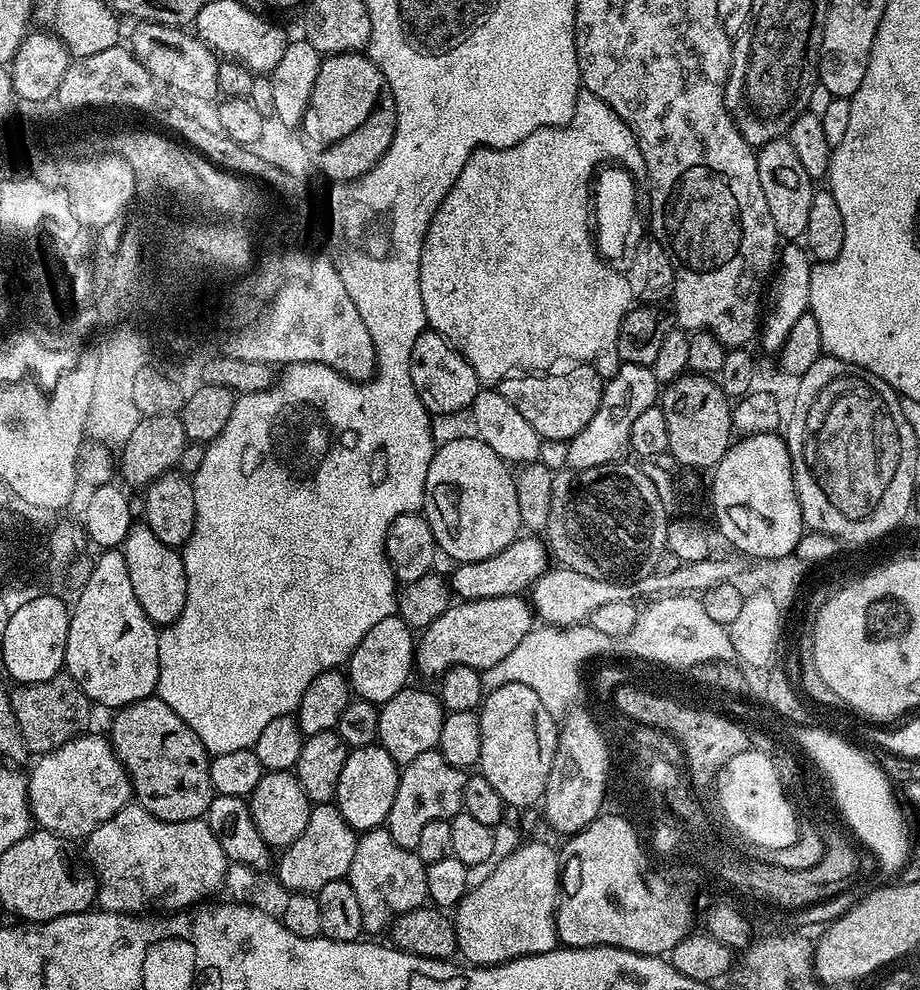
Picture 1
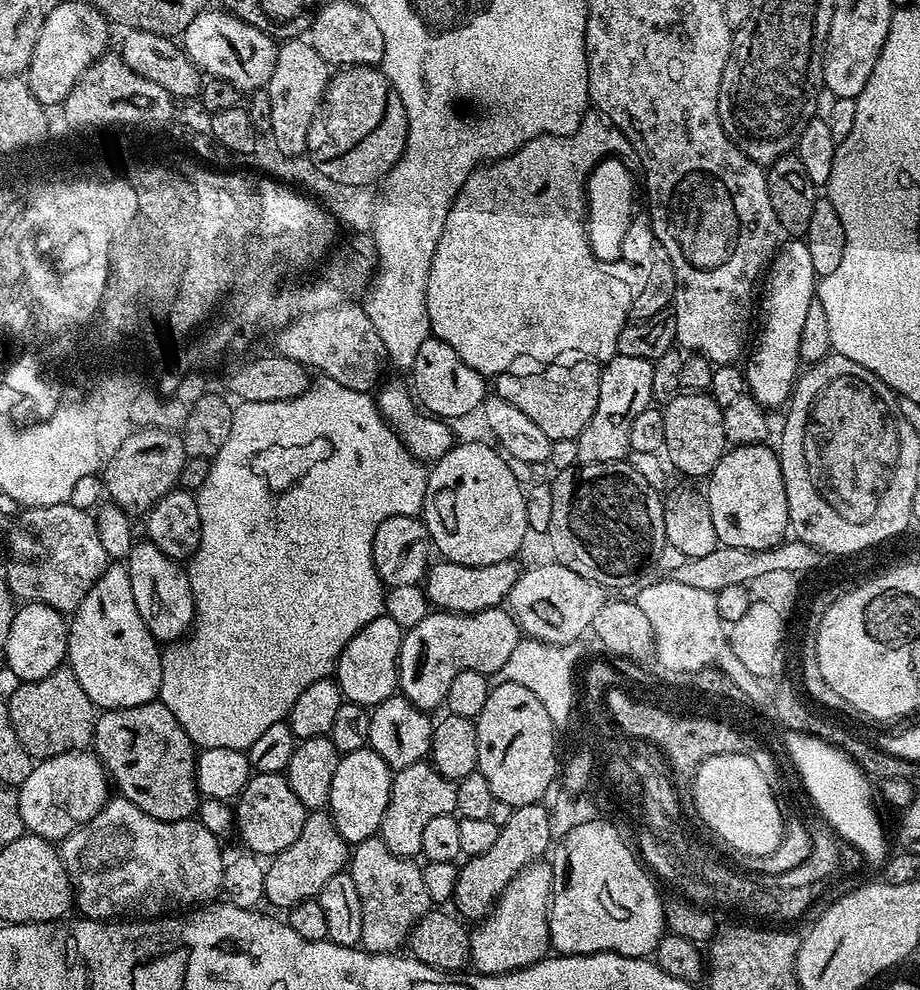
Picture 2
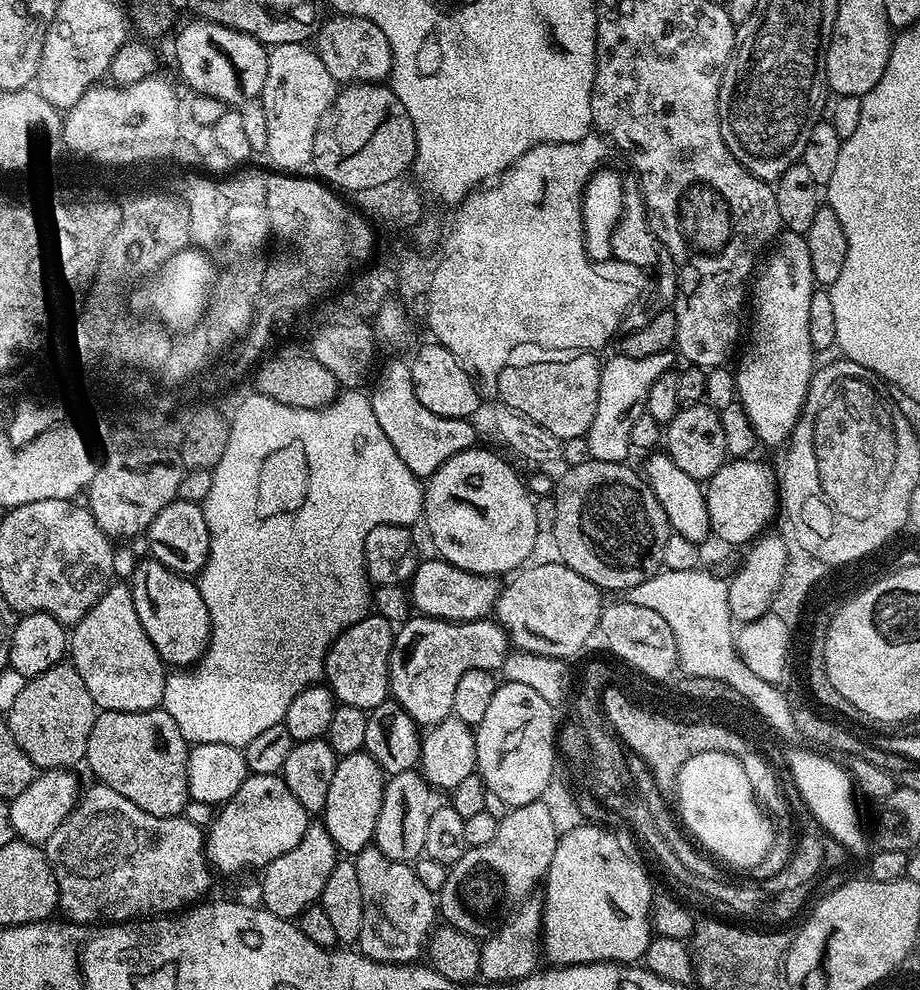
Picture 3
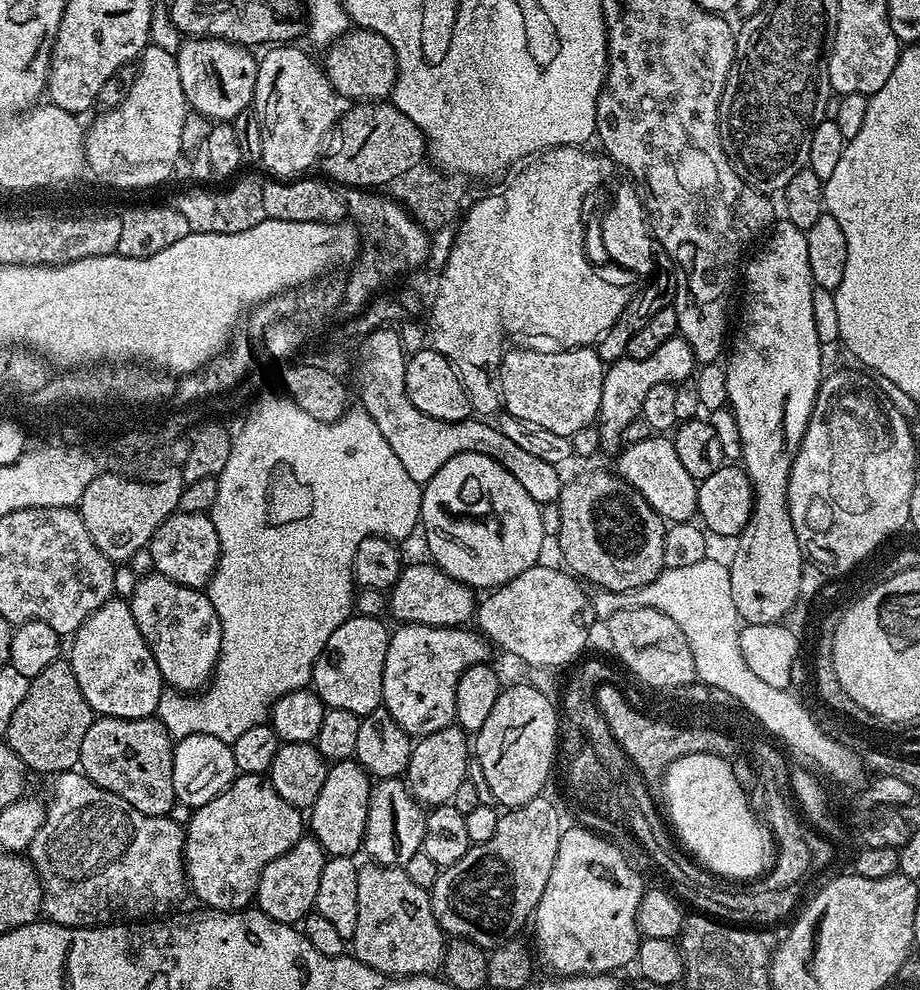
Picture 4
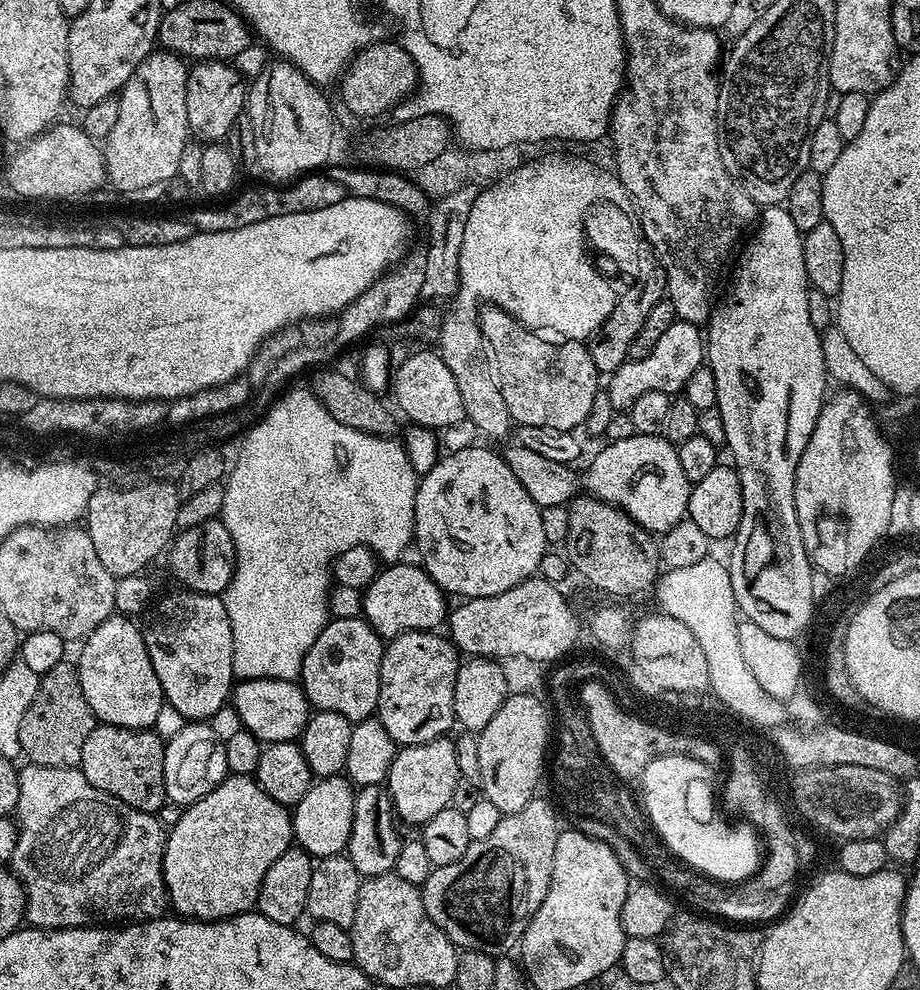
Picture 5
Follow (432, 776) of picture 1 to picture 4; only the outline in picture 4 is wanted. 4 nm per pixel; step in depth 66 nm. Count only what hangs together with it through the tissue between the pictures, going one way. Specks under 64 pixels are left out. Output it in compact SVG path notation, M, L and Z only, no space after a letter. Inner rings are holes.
M393 778L381 780L373 787L370 794L370 806L366 814L366 834L364 835L363 855L373 864L391 864L402 866L414 858L414 854L424 847L424 835L426 834L426 808L411 792L403 779Z

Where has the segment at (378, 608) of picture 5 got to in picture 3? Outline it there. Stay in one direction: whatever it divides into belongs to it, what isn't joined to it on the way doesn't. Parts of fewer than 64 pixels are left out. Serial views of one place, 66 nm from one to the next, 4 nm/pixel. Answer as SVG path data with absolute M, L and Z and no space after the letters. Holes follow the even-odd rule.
M439 558L421 559L410 581L410 603L421 616L458 622L482 620L493 615L501 587L501 581L497 577L470 574Z

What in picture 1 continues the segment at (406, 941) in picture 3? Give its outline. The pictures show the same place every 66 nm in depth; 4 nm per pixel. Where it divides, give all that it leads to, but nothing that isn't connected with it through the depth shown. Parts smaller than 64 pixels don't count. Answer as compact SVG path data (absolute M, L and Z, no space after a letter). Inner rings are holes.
M384 826L372 828L357 839L354 862L350 862L346 878L350 886L354 886L358 906L362 906L362 926L368 934L387 933L398 916L425 907L428 900L426 865L420 861L416 851L398 846Z

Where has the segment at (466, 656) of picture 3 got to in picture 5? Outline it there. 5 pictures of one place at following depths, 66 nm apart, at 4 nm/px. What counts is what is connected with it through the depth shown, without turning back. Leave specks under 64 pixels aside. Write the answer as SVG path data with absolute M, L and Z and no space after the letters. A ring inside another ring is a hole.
M432 630L403 631L387 641L376 712L397 745L425 744L445 735L447 728L456 724L454 682L462 656L447 635L436 635L440 634Z

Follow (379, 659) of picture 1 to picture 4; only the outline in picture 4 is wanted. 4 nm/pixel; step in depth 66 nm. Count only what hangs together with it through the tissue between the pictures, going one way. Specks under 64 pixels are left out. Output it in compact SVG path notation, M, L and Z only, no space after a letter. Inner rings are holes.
M353 614L322 646L322 654L318 654L312 667L311 687L328 708L350 710L362 718L381 707L382 674L390 635L390 628L383 622L379 616Z

